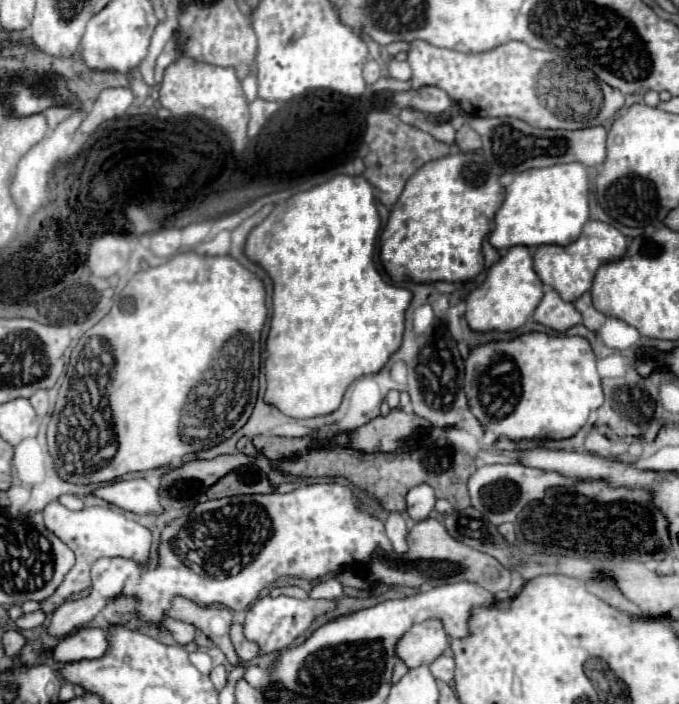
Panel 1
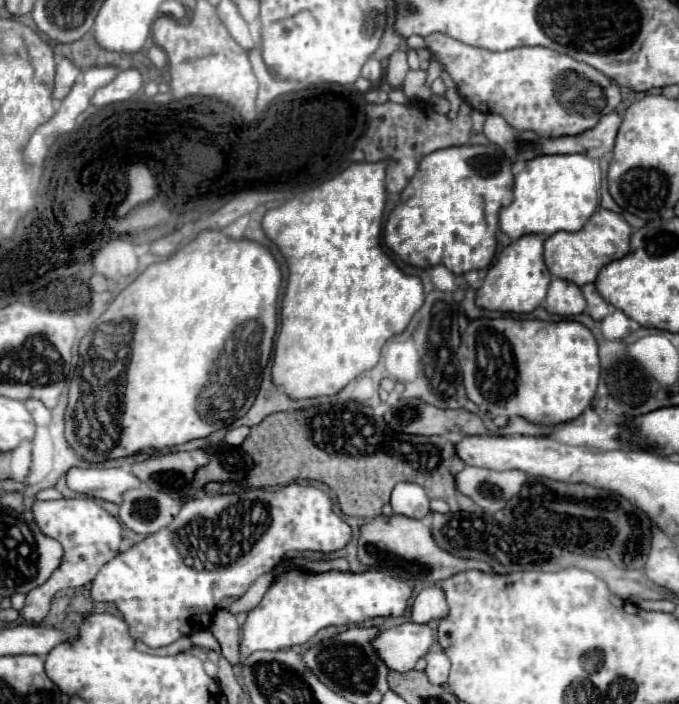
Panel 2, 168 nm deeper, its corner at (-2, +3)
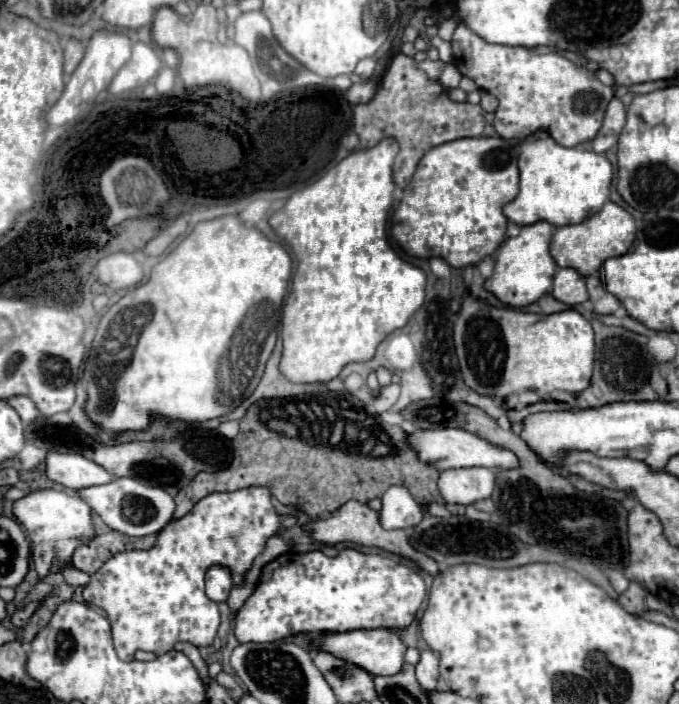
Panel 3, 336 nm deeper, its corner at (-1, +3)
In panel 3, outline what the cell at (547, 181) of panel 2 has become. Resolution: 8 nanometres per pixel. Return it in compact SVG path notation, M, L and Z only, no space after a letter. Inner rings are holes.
M545 130L527 136L519 148L521 188L517 198L503 208L511 222L519 226L535 224L539 220L547 220L553 226L579 224L591 214L597 214L609 200L613 168L605 154L589 152L585 146L559 146Z

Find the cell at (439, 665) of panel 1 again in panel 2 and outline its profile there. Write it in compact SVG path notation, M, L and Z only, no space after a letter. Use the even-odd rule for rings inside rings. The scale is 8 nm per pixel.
M438 650L438 652L428 652L426 654L426 674L430 678L430 682L436 682L436 684L446 684L448 680L448 674L450 674L450 660L448 656Z

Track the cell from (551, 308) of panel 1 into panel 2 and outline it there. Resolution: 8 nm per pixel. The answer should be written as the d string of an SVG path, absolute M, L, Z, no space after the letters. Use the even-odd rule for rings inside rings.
M554 278L550 282L544 308L554 316L578 316L586 308L586 300L576 284Z

